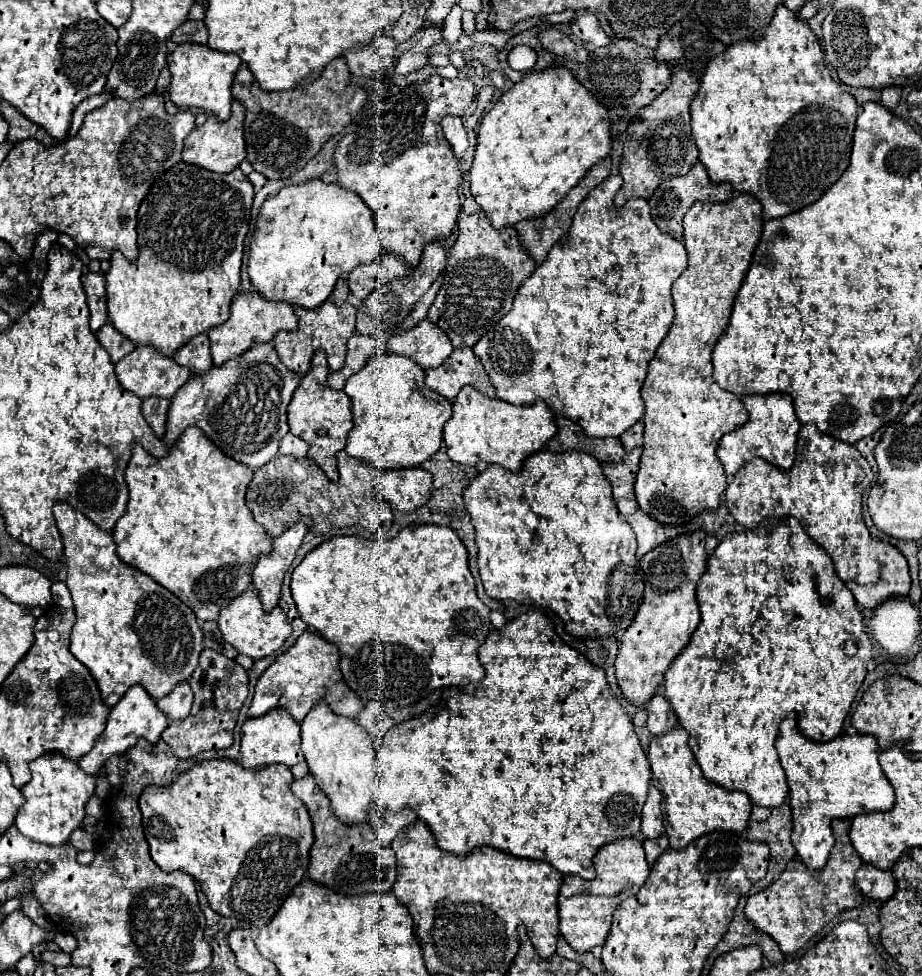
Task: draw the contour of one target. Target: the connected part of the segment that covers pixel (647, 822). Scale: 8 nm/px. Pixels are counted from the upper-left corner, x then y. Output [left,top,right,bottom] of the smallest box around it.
[642,786,664,838]

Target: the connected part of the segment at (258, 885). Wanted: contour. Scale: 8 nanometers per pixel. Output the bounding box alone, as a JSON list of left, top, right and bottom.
[138,758,314,928]

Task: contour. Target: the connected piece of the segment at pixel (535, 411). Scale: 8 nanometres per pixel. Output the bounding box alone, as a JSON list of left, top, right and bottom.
[444,386,556,472]

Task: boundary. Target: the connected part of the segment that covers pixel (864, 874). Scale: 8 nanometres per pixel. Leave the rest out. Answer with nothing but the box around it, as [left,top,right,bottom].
[856,862,896,900]

